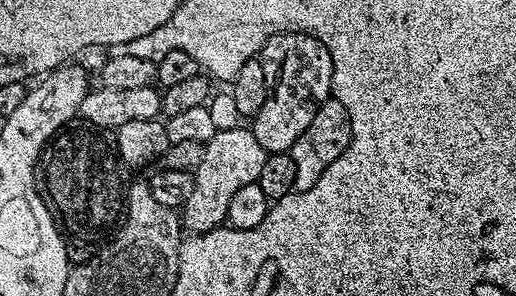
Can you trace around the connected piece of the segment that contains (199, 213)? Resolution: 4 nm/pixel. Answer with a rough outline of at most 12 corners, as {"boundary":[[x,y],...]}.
{"boundary":[[245,126],[205,144],[180,221],[200,234],[256,184],[266,153]]}

